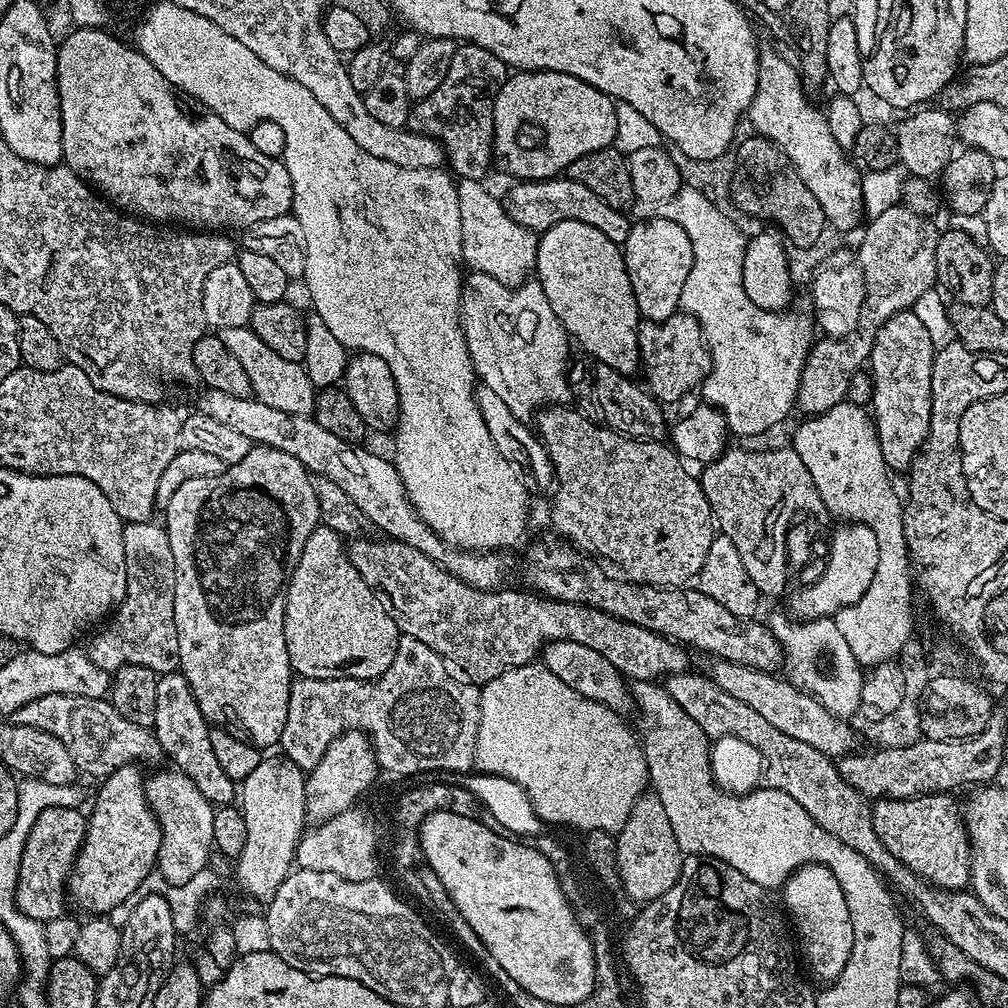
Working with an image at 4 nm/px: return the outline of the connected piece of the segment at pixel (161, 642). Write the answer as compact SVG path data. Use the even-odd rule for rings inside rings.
M152 520L125 523L124 549L126 550L124 601L115 609L111 619L99 629L101 632L89 642L88 646L86 645L87 656L93 660L94 665L109 674L127 664L148 667L157 674L177 671L180 659L178 630L174 626L176 575L168 529Z

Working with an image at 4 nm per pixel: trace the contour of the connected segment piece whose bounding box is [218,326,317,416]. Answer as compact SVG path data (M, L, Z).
M250 326L222 328L218 334L222 342L226 342L230 354L234 354L234 358L238 358L239 364L246 369L255 399L266 402L266 406L274 406L274 410L286 410L286 414L312 415L317 389L313 388L303 364L278 358L278 354L274 354L274 350L270 350L270 346L266 346L266 342L262 342L262 338L258 338Z

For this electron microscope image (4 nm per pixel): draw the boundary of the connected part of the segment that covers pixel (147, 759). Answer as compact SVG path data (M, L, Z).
M50 694L38 697L10 716L18 725L32 726L54 734L74 759L74 766L84 775L103 778L127 764L156 764L165 759L161 743L146 727L122 718L109 699L78 695Z

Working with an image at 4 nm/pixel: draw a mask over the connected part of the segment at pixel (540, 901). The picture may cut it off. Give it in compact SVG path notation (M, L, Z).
M431 812L420 827L420 845L422 854L426 854L426 862L430 866L430 870L434 870L434 874L438 874L438 882L442 882L442 886L446 886L446 894L450 894L450 898L462 914L462 918L466 918L466 922L478 934L478 938L486 946L486 950L490 950L490 955L496 961L500 960L500 963L516 976L516 980L520 980L520 983L525 984L526 988L532 989L532 992L541 997L543 1001L554 1002L557 1006L564 1006L564 1004L575 1006L587 998L594 989L596 976L591 938L586 929L579 924L570 896L564 893L564 888L560 885L561 877L558 875L556 867L546 858L546 854L542 854L538 849L532 847L531 843L525 842L523 839L513 838L503 831L488 828L474 818L453 812Z

